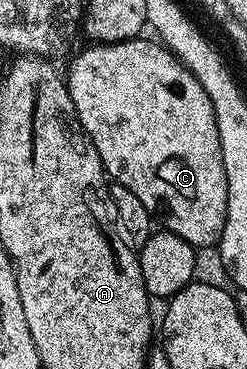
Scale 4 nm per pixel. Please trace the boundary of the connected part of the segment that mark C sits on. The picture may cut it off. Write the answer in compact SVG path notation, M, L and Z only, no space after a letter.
M145 38L124 39L118 43L85 45L89 47L83 48L74 57L73 64L69 67L69 75L67 71L67 82L69 84L69 96L75 105L77 122L81 130L84 131L86 139L95 145L106 176L112 182L131 189L131 193L135 193L135 197L139 197L139 201L143 201L143 209L147 209L156 222L158 219L161 222L158 224L164 230L183 237L183 241L187 241L195 249L209 247L212 243L214 246L221 238L221 230L225 224L225 210L227 209L227 173L223 169L223 153L219 145L219 129L215 121L215 109L211 105L203 85L199 85L199 81L181 64L181 60L160 42L154 41L152 38L149 38L150 40Z

